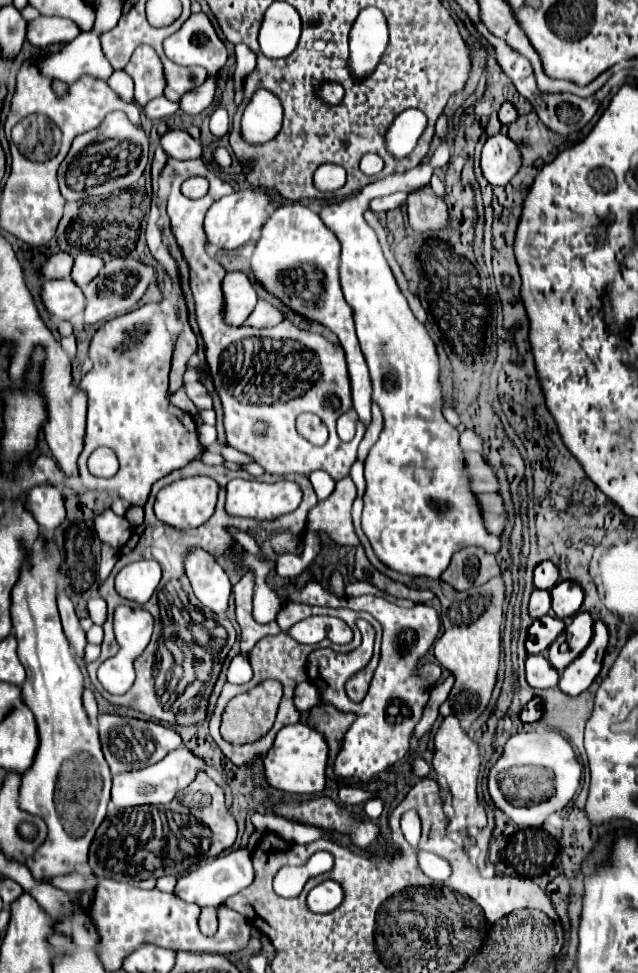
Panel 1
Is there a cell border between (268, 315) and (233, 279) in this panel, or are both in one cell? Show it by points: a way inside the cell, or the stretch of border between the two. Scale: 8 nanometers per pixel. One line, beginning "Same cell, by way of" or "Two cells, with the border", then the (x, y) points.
Two cells, with the border (245, 325), (246, 320), (249, 320), (249, 317), (252, 315), (252, 312), (254, 312), (254, 308), (256, 307), (256, 304), (259, 302), (259, 300)

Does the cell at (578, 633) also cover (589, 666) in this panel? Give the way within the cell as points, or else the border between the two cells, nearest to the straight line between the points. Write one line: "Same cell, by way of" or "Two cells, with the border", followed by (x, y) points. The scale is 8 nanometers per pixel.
Two cells, with the border (560, 674), (566, 666), (569, 666), (582, 654), (588, 647), (588, 644), (591, 644), (594, 618)

